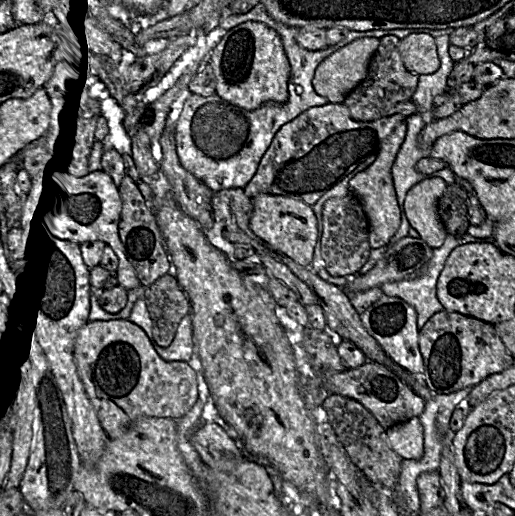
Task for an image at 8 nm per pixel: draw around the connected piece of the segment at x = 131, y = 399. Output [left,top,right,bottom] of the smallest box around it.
[74,320,198,439]

